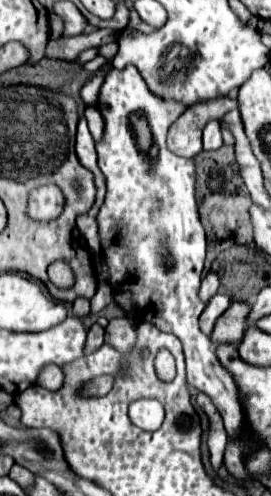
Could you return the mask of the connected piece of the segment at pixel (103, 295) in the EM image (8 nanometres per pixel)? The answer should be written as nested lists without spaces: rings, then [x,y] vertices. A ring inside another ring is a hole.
[[[98,283],[97,290],[91,302],[91,312],[98,313],[113,302],[114,290],[108,283]]]

